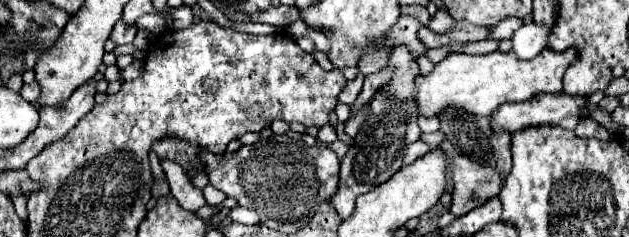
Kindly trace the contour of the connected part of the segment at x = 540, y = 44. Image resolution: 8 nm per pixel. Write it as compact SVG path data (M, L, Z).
M535 22L523 24L511 38L513 42L513 52L521 60L531 60L535 58L547 44L547 32L539 28Z

